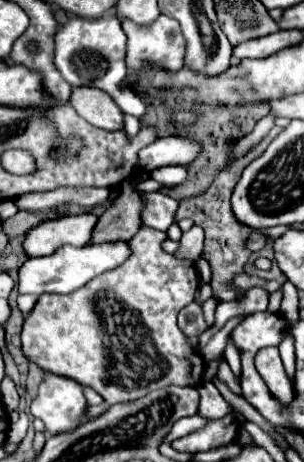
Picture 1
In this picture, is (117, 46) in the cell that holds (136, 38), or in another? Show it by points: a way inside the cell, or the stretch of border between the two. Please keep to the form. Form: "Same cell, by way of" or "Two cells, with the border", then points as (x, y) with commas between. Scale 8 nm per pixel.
Two cells, with the border (122, 22), (123, 31), (125, 32), (125, 35), (127, 35), (126, 64), (128, 67), (128, 73), (125, 79), (125, 83), (126, 86), (132, 88)

